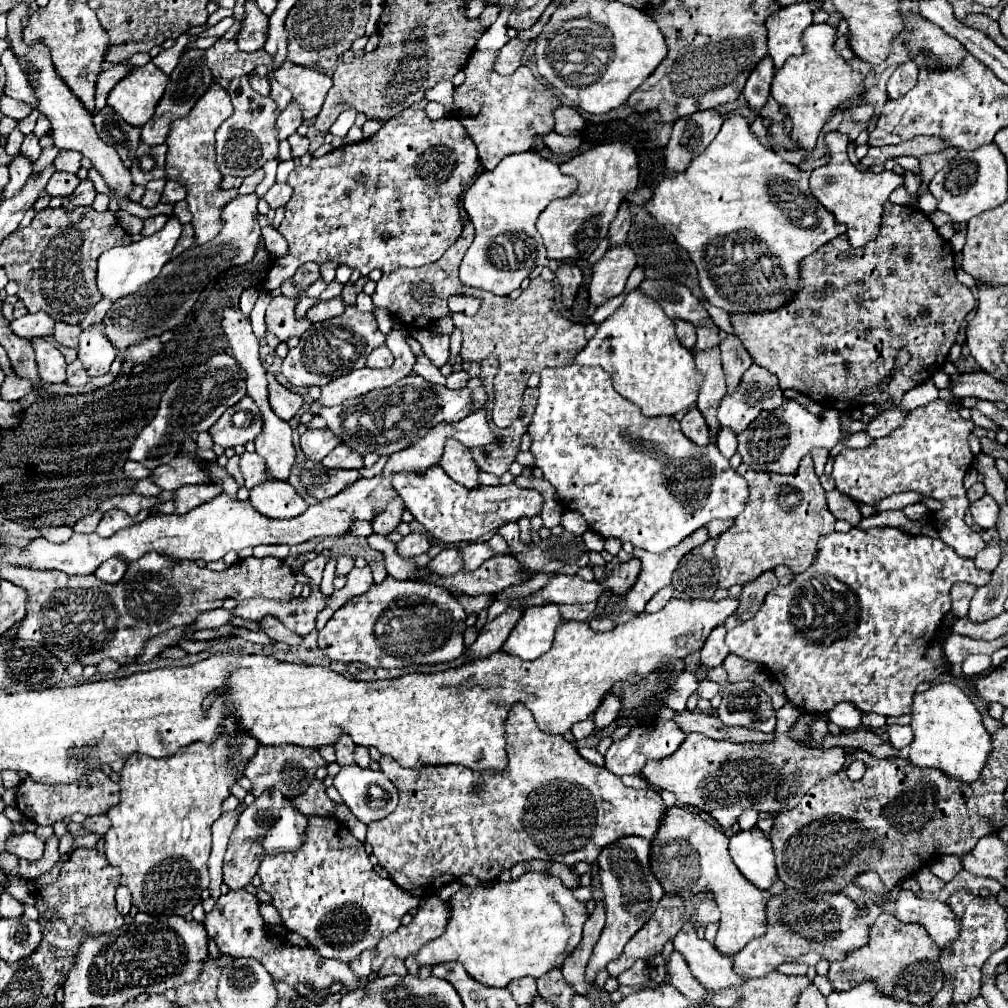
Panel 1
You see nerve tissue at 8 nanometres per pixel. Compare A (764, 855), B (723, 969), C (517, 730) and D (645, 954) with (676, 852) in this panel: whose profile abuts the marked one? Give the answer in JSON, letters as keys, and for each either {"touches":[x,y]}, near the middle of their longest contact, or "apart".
{"A":{"touches":[740,871]},"B":{"touches":[720,951]},"C":{"touches":[658,825]},"D":{"touches":[698,894]}}

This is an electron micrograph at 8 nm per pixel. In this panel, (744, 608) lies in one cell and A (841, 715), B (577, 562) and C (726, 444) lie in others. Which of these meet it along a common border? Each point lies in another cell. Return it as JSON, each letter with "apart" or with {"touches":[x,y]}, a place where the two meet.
{"A":"apart","B":"apart","C":"apart"}

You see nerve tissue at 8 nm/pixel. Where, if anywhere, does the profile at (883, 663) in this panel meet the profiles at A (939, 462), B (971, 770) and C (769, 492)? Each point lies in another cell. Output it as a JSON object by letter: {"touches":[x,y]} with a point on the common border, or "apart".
{"A":{"touches":[954,549]},"B":{"touches":[912,703]},"C":{"touches":[815,553]}}

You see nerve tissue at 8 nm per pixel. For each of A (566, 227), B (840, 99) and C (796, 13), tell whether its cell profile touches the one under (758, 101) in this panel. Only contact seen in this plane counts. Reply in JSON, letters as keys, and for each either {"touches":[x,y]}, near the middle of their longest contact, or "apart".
{"A":"apart","B":{"touches":[771,83]},"C":{"touches":[772,61]}}

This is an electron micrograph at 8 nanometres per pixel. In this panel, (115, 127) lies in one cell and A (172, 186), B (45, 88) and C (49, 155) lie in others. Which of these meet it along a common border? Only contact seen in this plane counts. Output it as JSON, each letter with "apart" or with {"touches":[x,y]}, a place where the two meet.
{"A":"apart","B":{"touches":[107,143]},"C":"apart"}

